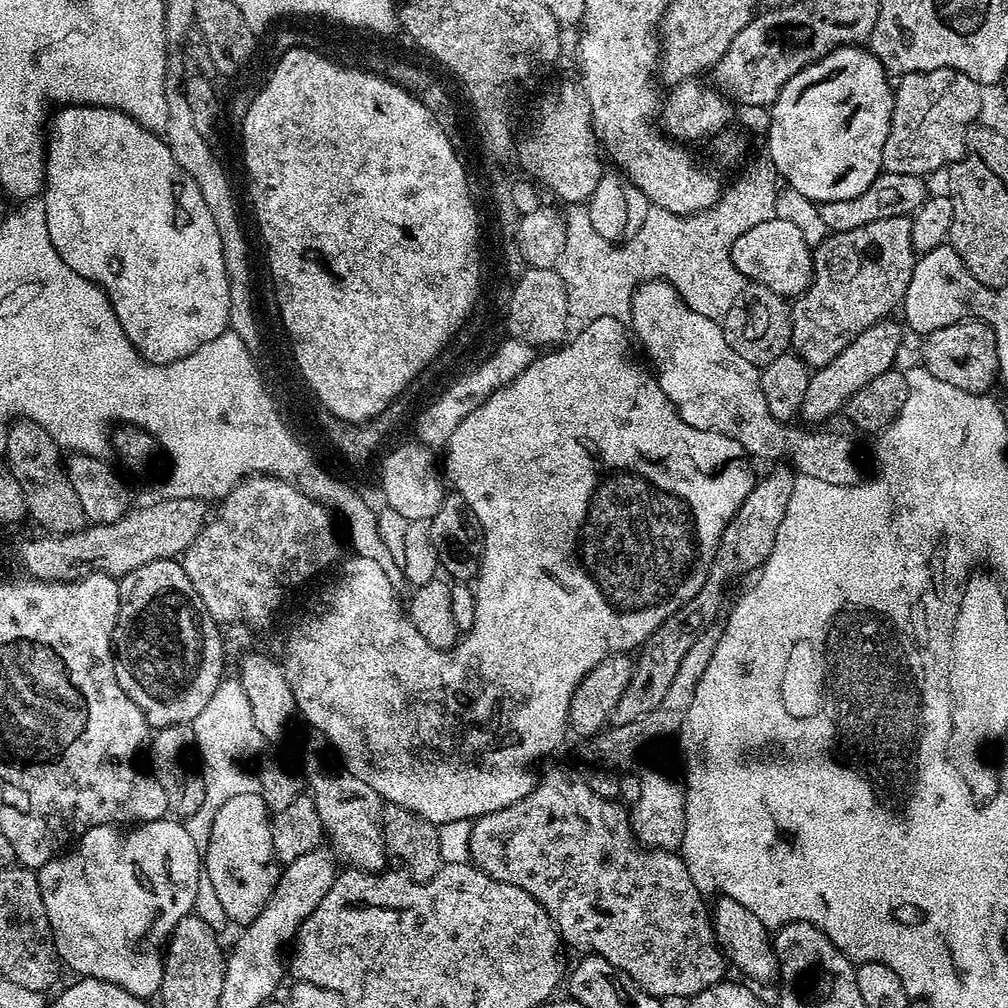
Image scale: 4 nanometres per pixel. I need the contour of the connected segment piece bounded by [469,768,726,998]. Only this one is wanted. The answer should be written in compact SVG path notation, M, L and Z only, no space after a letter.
M548 768L544 777L537 779L532 786L532 792L526 798L506 806L502 810L494 810L485 816L478 816L471 821L469 840L469 857L471 863L481 868L490 878L506 882L510 886L518 886L526 890L539 904L548 911L548 916L556 926L560 939L565 945L572 948L581 948L581 953L601 956L610 962L618 970L622 970L636 986L651 996L683 996L691 998L710 986L721 983L725 979L724 968L726 960L716 942L716 936L712 932L712 918L709 905L704 905L705 893L694 886L694 878L688 869L688 861L683 855L676 852L668 852L665 848L645 848L632 833L630 812L623 803L612 798L605 798L594 794L590 786L586 786L583 775L579 771L571 772L568 768Z

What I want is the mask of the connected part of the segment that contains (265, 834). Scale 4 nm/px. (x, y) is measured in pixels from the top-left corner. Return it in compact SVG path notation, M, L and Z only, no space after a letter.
M259 791L238 794L238 798L230 798L230 802L226 802L216 811L213 829L209 836L209 848L202 854L202 866L209 871L211 884L214 886L227 919L232 922L237 920L240 926L251 924L254 917L260 913L260 909L264 907L264 903L270 898L282 871L272 845L270 813Z

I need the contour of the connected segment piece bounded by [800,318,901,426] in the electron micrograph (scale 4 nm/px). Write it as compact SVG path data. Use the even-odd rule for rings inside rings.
M885 318L878 321L874 326L862 330L838 358L826 362L826 366L815 369L808 377L806 386L806 398L802 398L800 416L808 419L809 425L816 426L827 420L828 417L839 413L847 405L848 400L866 382L874 382L878 374L886 374L893 371L896 355L900 352L900 328L892 318ZM900 327L900 328L899 328ZM818 423L818 424L816 424Z

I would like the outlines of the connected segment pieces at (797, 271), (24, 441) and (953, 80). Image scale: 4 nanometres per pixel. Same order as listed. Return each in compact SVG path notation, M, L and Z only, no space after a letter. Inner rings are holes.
M775 219L758 222L758 226L750 226L750 230L739 236L732 247L732 261L749 281L774 290L779 296L795 298L812 281L812 253L810 240L802 230L793 222Z
M17 418L12 421L6 438L6 459L10 470L14 470L14 478L18 478L18 486L22 486L22 494L26 494L26 506L28 516L36 519L41 524L43 531L48 534L63 534L65 532L77 532L79 528L85 527L84 511L82 501L74 486L70 486L65 465L62 463L62 449L54 442L50 434L39 424L37 420Z
M953 68L906 72L897 80L890 134L886 134L880 167L894 174L927 177L928 172L943 169L964 155L968 129L979 121L981 85Z

